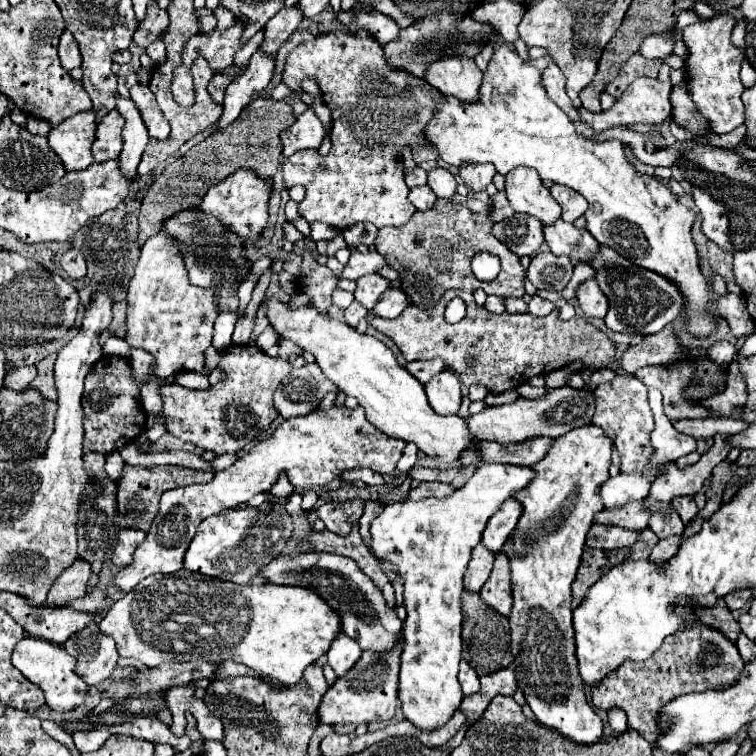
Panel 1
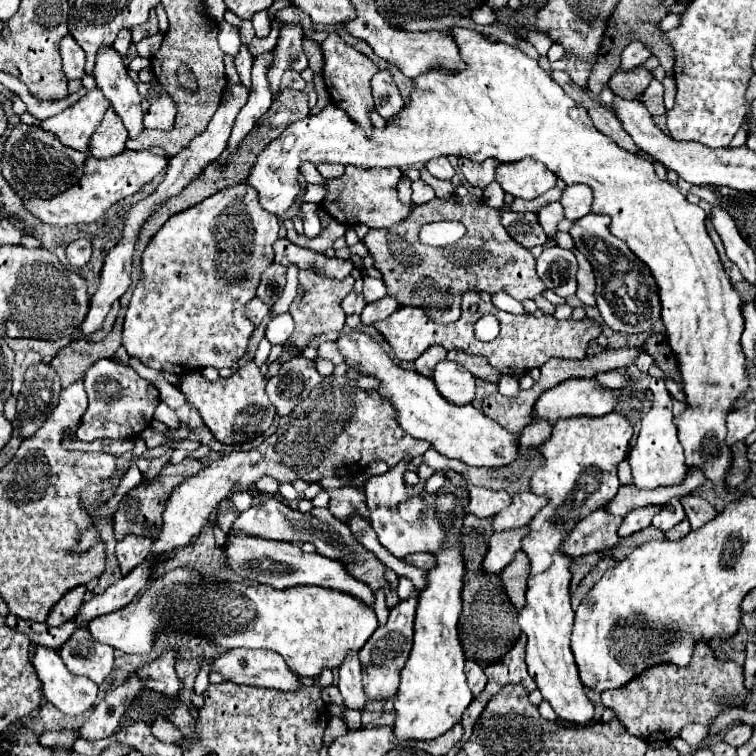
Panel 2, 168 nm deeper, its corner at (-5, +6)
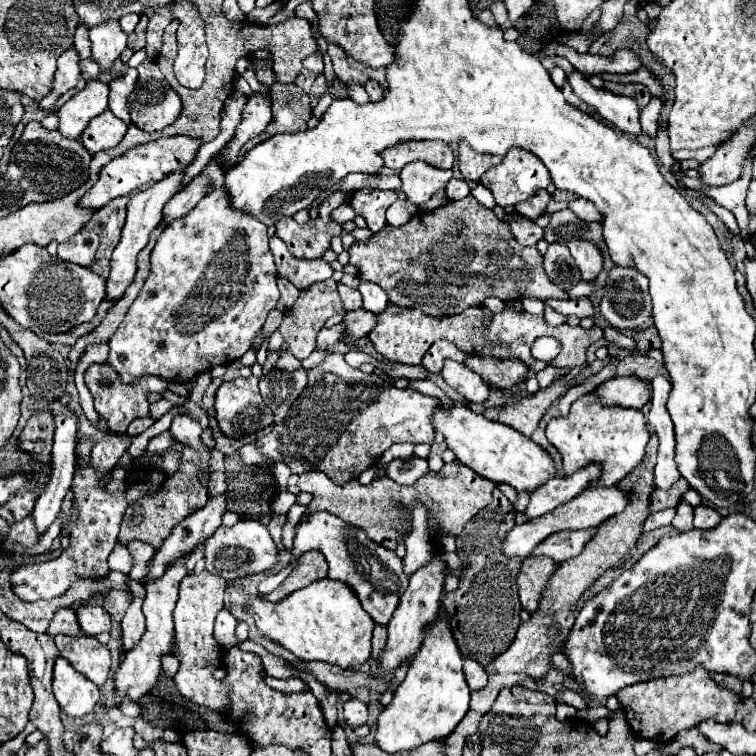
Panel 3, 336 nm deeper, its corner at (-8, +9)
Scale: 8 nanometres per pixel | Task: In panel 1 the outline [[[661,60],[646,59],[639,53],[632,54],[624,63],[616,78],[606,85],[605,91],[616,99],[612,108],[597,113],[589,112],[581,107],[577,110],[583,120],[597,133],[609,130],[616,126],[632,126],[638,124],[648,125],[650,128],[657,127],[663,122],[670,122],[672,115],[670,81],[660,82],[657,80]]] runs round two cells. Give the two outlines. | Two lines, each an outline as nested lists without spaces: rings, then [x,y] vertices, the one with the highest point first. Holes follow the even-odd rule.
[[[639,53],[632,54],[624,63],[616,78],[606,85],[605,91],[615,99],[620,98],[624,90],[636,81],[636,78],[657,78],[661,60],[646,59]]]
[[[641,77],[636,78],[632,85],[624,90],[620,98],[616,99],[612,108],[597,113],[589,112],[581,107],[577,110],[583,120],[593,128],[597,133],[603,130],[609,130],[616,126],[632,126],[638,124],[648,125],[650,128],[657,127],[663,122],[670,122],[672,115],[671,91],[672,84],[670,81],[660,82],[657,78]]]

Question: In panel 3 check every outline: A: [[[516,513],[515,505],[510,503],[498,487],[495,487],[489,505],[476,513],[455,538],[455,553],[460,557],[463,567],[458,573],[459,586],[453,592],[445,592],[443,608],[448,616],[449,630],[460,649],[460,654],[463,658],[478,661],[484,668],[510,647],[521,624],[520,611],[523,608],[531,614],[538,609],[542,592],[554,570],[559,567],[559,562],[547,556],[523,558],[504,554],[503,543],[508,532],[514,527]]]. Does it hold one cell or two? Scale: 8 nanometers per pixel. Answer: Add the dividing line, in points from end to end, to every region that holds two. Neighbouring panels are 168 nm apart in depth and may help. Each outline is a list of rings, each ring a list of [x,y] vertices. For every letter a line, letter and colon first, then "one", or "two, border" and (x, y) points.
A: two, border (523, 558), (516, 578), (518, 598), (523, 607)

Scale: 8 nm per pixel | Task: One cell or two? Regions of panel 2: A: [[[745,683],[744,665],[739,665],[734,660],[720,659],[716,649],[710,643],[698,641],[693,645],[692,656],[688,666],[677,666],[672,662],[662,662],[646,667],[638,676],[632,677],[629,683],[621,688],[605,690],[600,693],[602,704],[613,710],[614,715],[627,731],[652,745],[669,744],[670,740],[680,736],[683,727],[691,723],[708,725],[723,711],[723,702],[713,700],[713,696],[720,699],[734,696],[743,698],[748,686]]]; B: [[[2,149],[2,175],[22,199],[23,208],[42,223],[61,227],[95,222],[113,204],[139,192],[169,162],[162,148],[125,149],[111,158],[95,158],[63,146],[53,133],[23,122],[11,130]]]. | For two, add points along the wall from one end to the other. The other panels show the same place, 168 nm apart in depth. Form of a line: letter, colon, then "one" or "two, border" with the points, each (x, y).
A: one
B: two, border (88, 155), (84, 160), (80, 177), (74, 183), (47, 198), (29, 196), (22, 199)

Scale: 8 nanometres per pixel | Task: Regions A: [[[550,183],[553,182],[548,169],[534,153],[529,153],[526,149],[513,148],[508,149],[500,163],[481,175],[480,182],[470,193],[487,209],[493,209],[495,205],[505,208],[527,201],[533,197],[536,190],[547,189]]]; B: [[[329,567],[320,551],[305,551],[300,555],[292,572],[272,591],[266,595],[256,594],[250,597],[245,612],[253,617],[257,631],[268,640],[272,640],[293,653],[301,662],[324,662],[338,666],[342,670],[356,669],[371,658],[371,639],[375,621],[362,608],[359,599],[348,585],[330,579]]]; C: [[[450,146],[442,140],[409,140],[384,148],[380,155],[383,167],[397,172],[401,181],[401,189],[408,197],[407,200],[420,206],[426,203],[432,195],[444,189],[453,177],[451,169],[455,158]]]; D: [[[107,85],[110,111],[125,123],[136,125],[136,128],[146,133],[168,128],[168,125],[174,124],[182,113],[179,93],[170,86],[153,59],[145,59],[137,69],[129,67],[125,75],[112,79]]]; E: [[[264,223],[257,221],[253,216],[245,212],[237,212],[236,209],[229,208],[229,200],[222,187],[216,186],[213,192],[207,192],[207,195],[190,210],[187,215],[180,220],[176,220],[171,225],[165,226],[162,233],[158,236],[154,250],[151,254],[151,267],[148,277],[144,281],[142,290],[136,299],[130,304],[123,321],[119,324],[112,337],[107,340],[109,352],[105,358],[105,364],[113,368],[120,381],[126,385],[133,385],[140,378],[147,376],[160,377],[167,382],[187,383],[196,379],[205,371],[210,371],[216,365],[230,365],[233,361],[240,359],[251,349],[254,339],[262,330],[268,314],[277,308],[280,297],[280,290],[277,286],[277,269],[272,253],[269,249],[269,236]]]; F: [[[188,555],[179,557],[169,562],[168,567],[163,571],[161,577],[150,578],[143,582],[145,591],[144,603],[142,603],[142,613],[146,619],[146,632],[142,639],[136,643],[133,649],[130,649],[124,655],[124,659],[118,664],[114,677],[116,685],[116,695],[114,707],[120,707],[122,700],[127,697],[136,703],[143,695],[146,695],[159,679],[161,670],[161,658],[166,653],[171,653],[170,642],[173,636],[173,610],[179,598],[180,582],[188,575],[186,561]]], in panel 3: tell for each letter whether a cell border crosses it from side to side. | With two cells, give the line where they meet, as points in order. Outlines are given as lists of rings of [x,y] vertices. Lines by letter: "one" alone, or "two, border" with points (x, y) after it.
A: two, border (478, 182), (491, 193), (495, 204)
B: two, border (327, 577), (313, 580), (276, 603), (262, 597)
C: two, border (450, 170), (439, 168), (421, 160), (414, 160), (407, 162), (397, 172)
D: two, border (137, 69), (137, 78), (133, 89), (127, 95), (126, 102), (128, 119), (131, 123)
E: one
F: one

